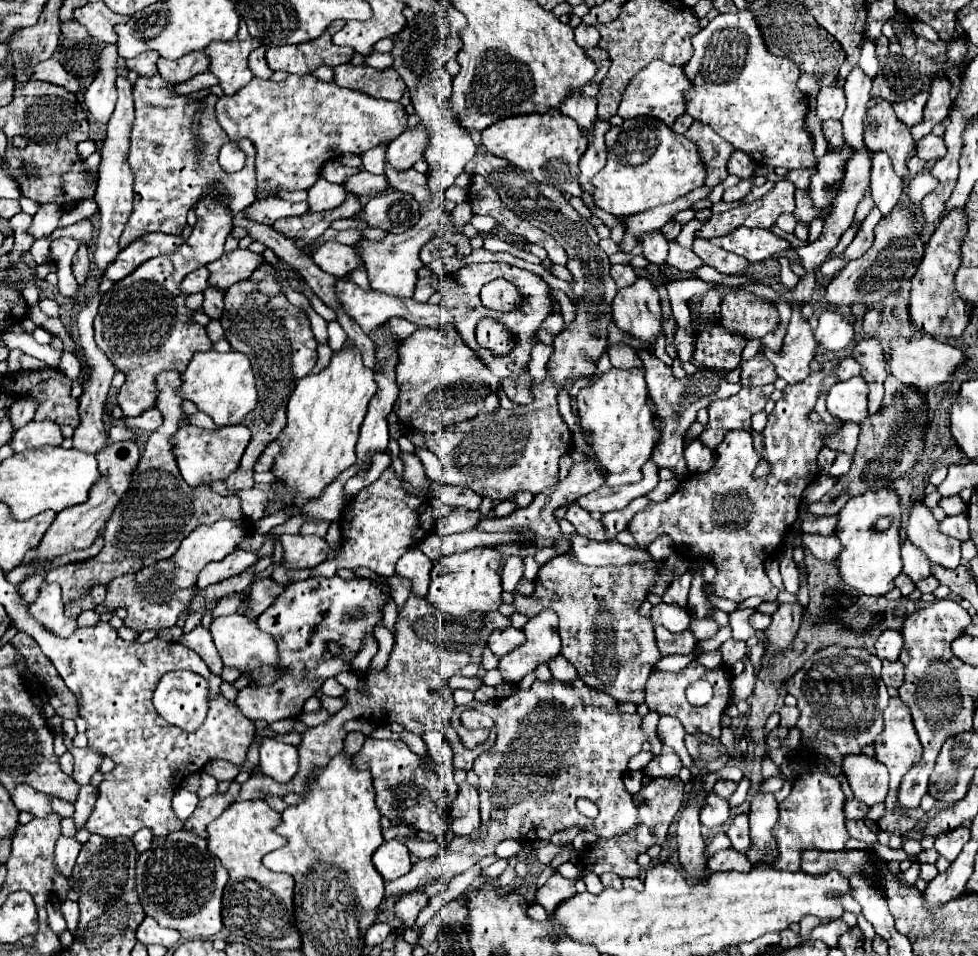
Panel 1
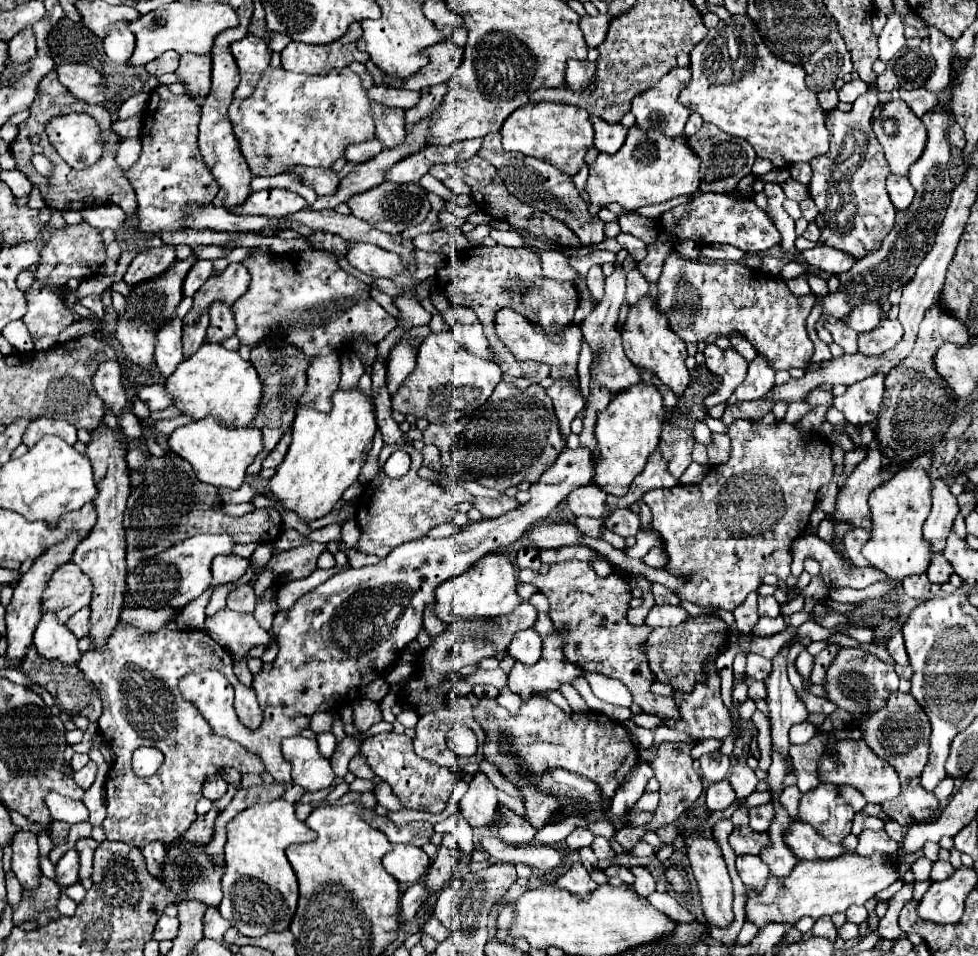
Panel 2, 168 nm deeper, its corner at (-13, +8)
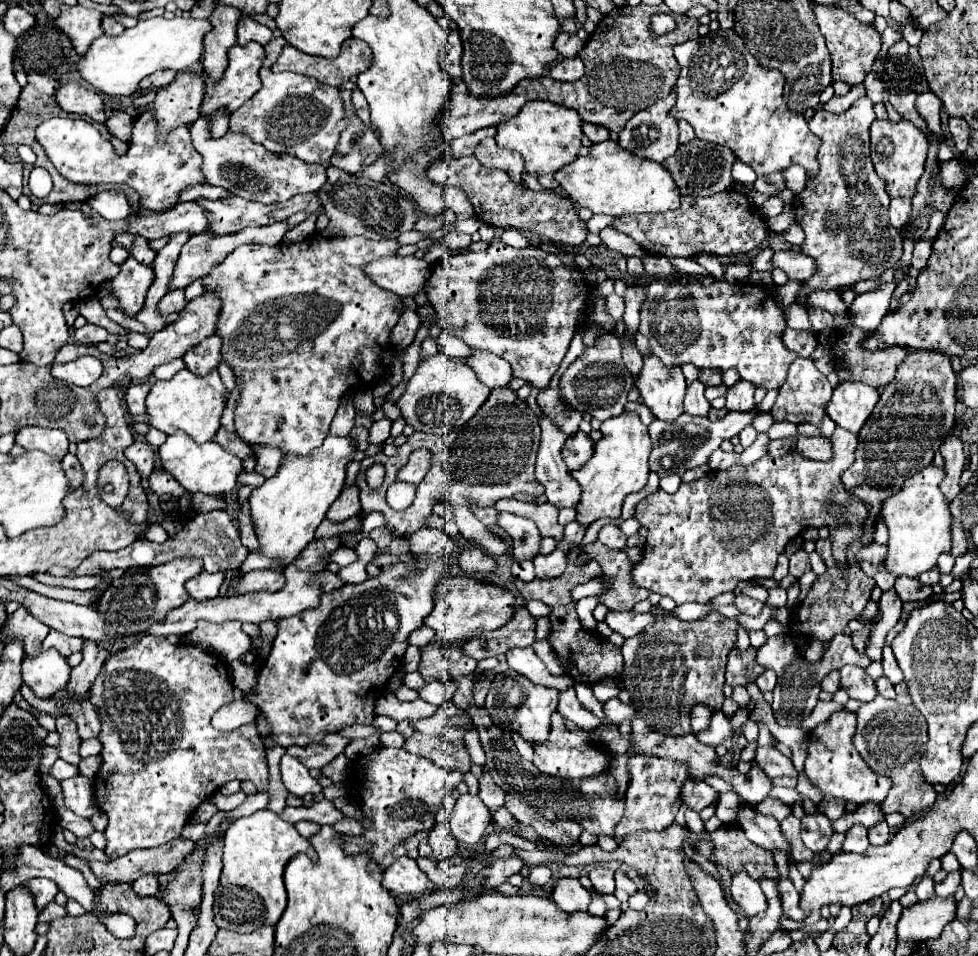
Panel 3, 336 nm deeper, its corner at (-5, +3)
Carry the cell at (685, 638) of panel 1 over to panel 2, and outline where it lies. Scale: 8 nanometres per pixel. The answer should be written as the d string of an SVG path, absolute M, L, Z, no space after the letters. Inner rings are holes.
M715 615L693 617L683 627L659 627L655 629L647 643L647 659L655 677L663 683L669 683L673 689L691 691L697 681L703 681L703 663L707 655L719 655L727 645L727 625Z

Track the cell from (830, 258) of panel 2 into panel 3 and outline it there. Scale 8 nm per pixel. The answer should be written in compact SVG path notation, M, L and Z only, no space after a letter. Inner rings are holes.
M777 250L771 258L773 268L783 270L789 280L807 280L807 276L811 276L815 264L803 256L801 252L793 252L793 250Z

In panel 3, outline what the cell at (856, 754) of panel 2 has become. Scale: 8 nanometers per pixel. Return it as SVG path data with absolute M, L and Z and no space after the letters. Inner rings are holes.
M849 710L833 712L829 720L821 722L809 732L809 746L807 746L807 760L805 760L805 774L813 786L817 786L823 794L835 796L839 800L851 800L855 804L877 802L881 804L891 788L891 780L871 772L859 752L855 752L851 736L855 734L855 714Z

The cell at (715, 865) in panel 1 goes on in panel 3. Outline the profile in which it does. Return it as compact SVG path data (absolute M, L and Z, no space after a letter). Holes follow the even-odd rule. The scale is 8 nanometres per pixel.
M745 872L735 874L735 878L731 882L731 896L733 896L735 904L741 906L741 910L747 916L757 916L763 910L767 910L767 898L765 898L759 882L753 880L751 876L747 876Z

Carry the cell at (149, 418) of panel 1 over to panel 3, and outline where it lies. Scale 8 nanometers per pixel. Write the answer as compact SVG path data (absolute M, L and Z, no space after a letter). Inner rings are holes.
M131 384L127 394L125 394L125 402L127 402L127 410L129 414L145 414L145 398L147 398L149 386L147 384Z

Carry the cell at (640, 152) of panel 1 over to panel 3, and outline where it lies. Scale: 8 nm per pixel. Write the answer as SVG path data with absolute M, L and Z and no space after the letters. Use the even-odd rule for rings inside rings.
M613 140L595 144L587 156L579 156L573 164L559 170L555 180L577 206L591 208L593 214L659 214L679 208L681 198L671 174L659 162L641 160L619 148Z

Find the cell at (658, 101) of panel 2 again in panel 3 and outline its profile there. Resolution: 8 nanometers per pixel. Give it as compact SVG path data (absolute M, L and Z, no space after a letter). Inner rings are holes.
M671 92L667 98L655 102L651 108L637 112L627 124L625 128L619 132L619 146L633 152L639 158L645 160L655 160L655 162L663 162L669 156L673 156L679 148L679 140L677 140L677 120L673 116L669 116L671 108L675 106L675 92Z

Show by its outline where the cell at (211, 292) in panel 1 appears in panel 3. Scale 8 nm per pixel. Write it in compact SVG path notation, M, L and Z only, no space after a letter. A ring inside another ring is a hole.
M217 334L205 338L199 346L191 348L183 356L183 362L197 376L205 376L207 372L215 370L221 362L221 338Z

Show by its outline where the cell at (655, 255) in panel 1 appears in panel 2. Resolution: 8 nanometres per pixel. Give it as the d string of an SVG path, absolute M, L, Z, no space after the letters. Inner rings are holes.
M671 251L657 281L659 307L667 313L671 327L687 343L699 343L713 333L743 333L753 347L765 355L771 367L805 367L813 355L813 343L805 331L805 319L815 305L815 295L793 295L783 279L751 275L741 263L699 263ZM673 301L673 303L671 303ZM691 325L691 327L685 327Z

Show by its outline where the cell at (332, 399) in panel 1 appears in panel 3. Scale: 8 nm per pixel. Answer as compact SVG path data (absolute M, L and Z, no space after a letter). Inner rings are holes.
M329 434L309 456L283 458L279 474L267 478L263 486L251 492L249 508L259 548L241 564L240 575L251 570L281 570L301 554L301 550L315 538L315 530L323 522L325 512L341 494L345 486L345 470L353 452L355 446L351 446L349 436L335 438Z

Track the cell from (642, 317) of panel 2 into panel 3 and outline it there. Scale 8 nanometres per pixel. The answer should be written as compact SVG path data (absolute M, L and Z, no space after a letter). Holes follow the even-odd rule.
M649 356L637 378L637 388L655 418L671 422L683 414L687 384L679 368L665 368L657 356Z

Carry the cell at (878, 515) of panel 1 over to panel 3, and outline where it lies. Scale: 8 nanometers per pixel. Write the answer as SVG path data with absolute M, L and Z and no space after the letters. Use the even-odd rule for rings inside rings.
M927 466L919 474L911 476L905 486L883 502L881 516L889 528L889 546L885 566L895 576L919 576L935 566L941 554L951 550L951 510L949 500L939 490L945 468Z

